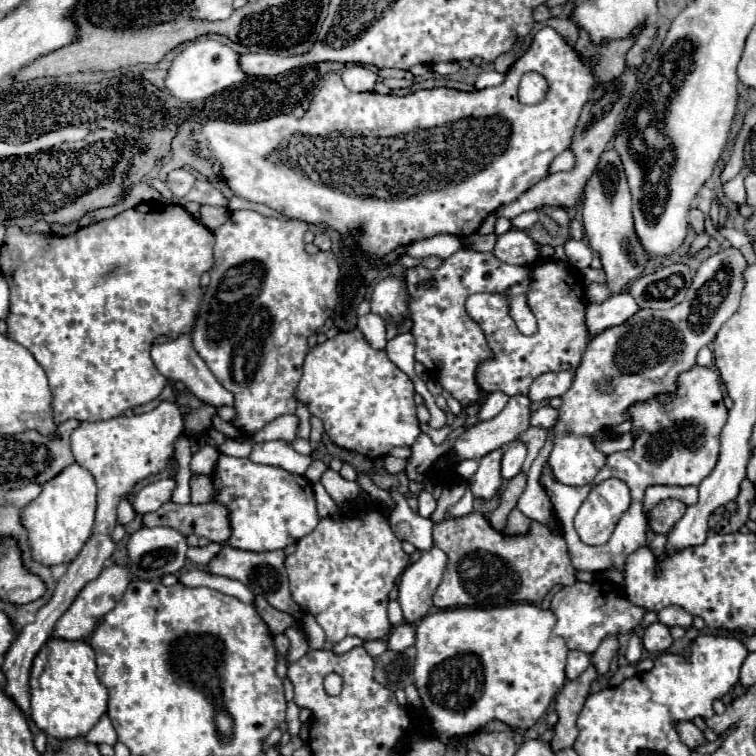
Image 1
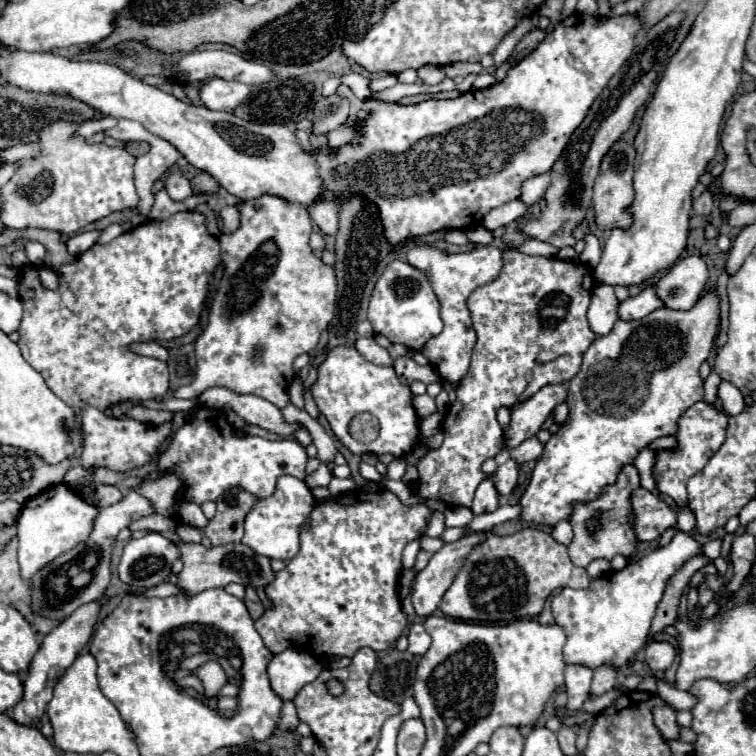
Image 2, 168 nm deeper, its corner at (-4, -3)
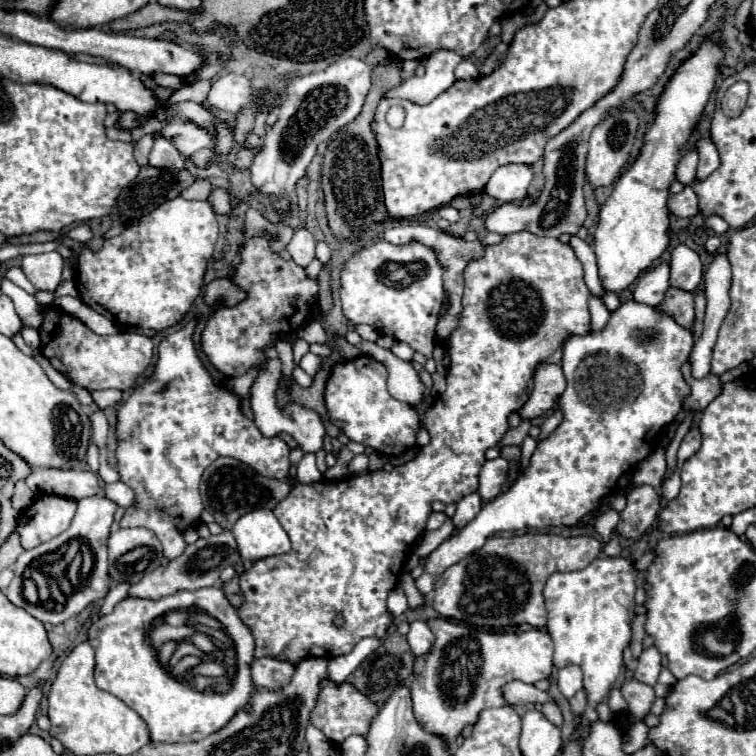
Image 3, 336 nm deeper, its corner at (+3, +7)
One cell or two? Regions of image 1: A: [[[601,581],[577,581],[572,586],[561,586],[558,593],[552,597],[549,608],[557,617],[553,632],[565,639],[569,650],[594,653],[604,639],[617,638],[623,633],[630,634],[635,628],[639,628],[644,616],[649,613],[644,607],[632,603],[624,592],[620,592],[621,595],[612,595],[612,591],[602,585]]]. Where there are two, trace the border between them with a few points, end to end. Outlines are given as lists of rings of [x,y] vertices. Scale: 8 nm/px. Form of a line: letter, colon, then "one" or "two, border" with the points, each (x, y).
A: one

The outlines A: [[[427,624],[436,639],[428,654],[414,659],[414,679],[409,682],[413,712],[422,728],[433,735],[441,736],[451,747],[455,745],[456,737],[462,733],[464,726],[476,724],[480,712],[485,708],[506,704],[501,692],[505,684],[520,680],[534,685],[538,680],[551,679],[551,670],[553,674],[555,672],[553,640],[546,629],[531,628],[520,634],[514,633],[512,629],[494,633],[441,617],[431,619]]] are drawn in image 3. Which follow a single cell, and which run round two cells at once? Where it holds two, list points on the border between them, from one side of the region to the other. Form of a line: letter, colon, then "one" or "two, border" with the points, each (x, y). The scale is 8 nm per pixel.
A: one

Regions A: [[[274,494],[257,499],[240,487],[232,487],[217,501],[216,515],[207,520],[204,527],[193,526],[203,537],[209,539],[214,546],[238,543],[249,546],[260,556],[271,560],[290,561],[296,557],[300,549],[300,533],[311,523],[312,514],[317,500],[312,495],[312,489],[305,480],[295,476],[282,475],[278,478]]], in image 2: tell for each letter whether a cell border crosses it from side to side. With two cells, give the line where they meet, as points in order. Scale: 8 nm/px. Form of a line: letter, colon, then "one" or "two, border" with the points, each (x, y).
A: two, border (257, 499), (245, 516), (242, 525), (242, 540)

